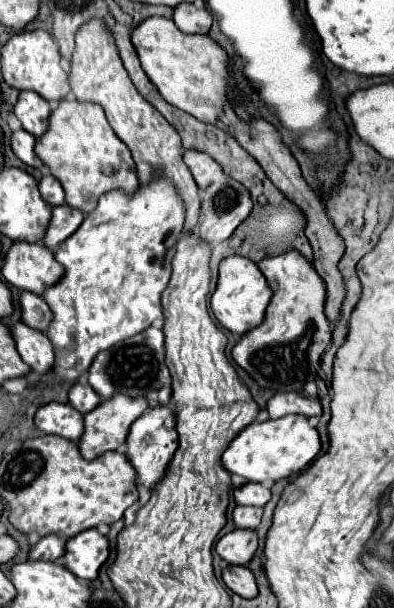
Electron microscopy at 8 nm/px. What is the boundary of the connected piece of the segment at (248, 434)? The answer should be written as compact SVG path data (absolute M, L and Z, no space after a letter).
M288 414L288 416L284 416L284 418L278 418L278 420L266 420L266 422L254 422L254 424L250 424L248 428L244 428L232 442L230 442L230 446L228 446L228 450L224 452L224 456L222 456L222 462L224 462L224 466L226 466L226 470L230 470L232 474L238 474L238 476L244 476L246 480L250 480L250 482L260 482L260 484L266 484L268 488L270 488L270 498L271 498L271 487L278 482L278 480L282 480L282 478L288 478L288 476L292 476L292 474L298 474L298 472L302 472L308 464L312 464L312 460L318 456L318 452L320 452L320 448L322 448L322 442L320 442L320 434L318 434L318 430L308 422L308 418L306 416L300 416L300 414Z

